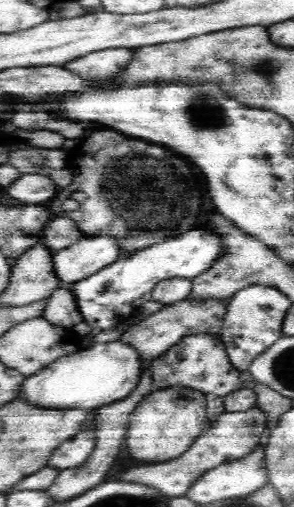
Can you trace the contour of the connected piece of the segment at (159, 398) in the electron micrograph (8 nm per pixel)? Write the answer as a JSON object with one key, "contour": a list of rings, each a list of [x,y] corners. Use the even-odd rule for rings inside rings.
{"contour":[[[186,385],[159,389],[148,394],[130,416],[125,434],[128,454],[139,464],[168,462],[184,454],[191,444],[210,427],[205,394]]]}

